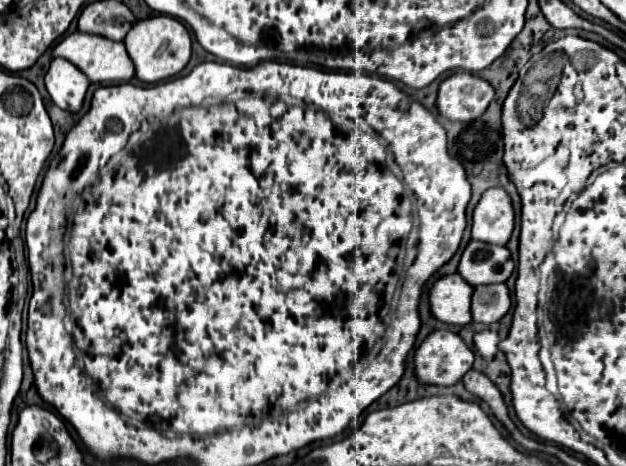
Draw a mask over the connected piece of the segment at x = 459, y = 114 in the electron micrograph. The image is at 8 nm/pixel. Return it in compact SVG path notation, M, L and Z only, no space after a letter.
M456 72L442 80L438 90L438 112L454 122L470 122L486 112L494 98L494 88L484 78L470 72Z

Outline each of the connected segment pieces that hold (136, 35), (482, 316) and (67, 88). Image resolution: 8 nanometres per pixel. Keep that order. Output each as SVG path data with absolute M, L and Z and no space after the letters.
M152 16L136 22L134 28L126 34L124 44L136 66L136 78L146 84L156 84L176 76L188 64L192 54L190 32L172 16Z
M488 284L474 288L472 296L472 316L474 322L492 324L498 322L510 310L510 290L506 284Z
M54 58L46 74L46 90L54 104L68 112L78 112L90 86L88 76L66 58Z

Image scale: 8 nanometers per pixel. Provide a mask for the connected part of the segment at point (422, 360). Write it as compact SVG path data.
M450 330L432 332L414 354L416 376L424 384L452 386L472 368L474 352Z

